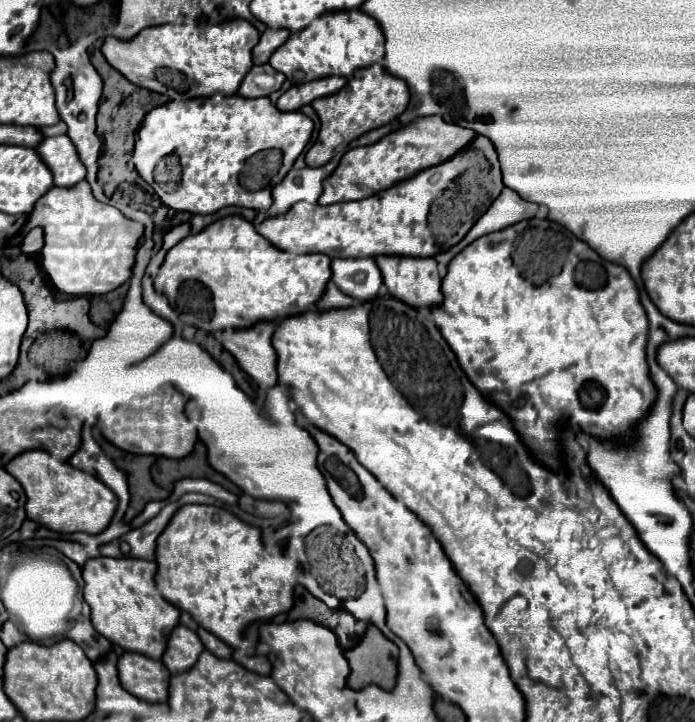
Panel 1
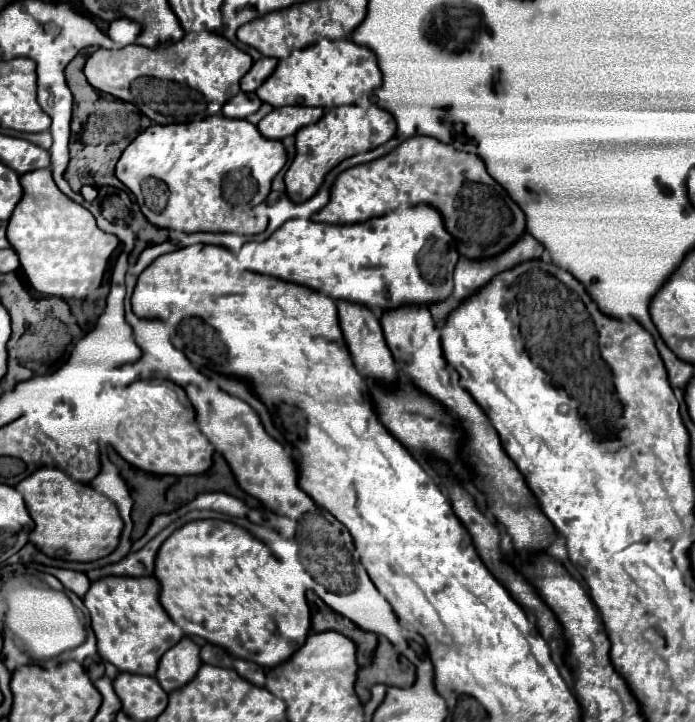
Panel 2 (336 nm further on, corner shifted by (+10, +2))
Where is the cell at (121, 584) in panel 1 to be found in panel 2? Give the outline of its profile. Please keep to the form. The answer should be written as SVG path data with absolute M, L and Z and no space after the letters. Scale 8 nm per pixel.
M101 578L91 584L83 602L91 614L101 658L111 662L119 672L155 676L161 654L183 638L183 632L173 624L159 602L159 582L155 582L155 578Z

